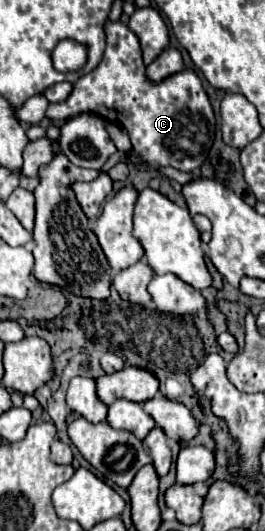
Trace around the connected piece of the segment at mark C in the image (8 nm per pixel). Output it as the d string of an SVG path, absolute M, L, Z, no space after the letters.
M106 22L106 50L96 70L74 82L74 90L66 102L50 104L46 118L66 120L82 112L92 112L108 122L126 128L132 148L156 166L172 166L192 172L204 164L214 144L214 110L202 88L200 78L192 70L182 70L160 84L146 78L146 66L136 34L122 22Z

